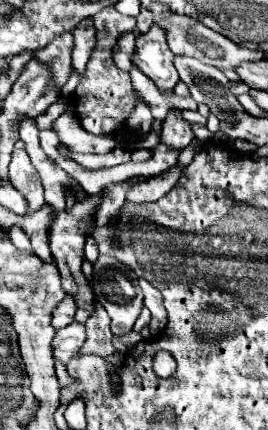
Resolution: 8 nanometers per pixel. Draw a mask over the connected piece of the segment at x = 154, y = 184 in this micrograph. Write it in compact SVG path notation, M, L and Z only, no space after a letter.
M168 169L162 175L154 175L144 183L134 185L128 193L126 193L126 201L130 203L146 203L146 201L158 201L160 197L164 197L178 181L182 169Z

